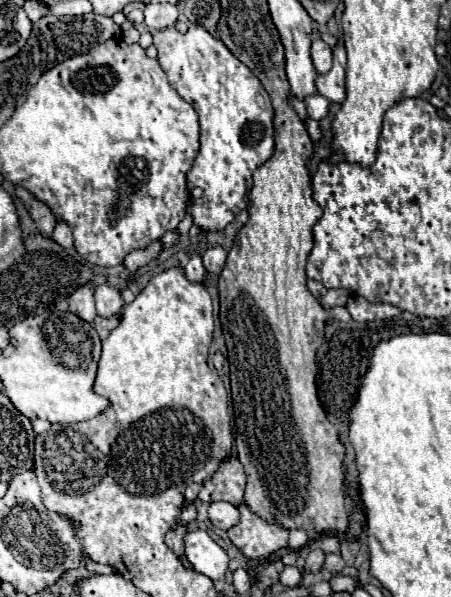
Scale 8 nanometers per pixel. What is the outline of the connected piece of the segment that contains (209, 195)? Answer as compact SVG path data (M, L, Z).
M189 26L185 34L179 34L175 28L165 28L153 34L153 46L159 50L159 66L167 74L169 84L179 92L179 96L189 102L201 126L201 146L199 154L187 172L187 190L193 192L199 188L203 194L199 198L189 200L187 214L193 218L193 224L207 232L225 230L227 224L235 220L235 216L247 208L249 194L253 186L253 172L263 162L267 162L275 148L275 132L273 132L273 116L275 110L271 106L271 98L259 78L235 56L231 50L217 38L213 38L203 26Z

